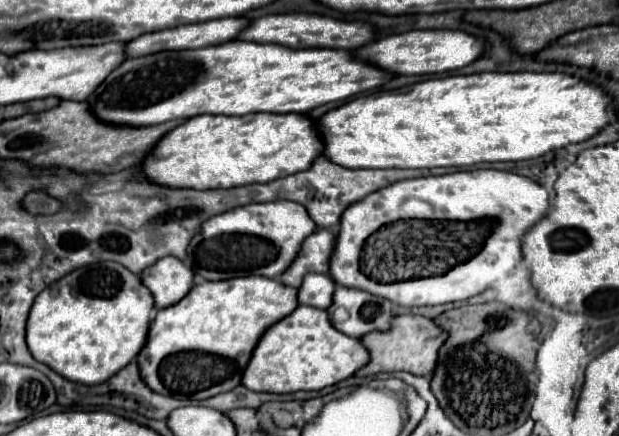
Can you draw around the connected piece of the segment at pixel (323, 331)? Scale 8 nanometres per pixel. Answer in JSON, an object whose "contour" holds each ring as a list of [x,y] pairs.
{"contour":[[[299,305],[291,315],[273,323],[261,335],[241,383],[251,391],[265,393],[319,391],[351,377],[363,363],[367,363],[367,351],[363,351],[359,339],[337,331],[323,309]]]}

